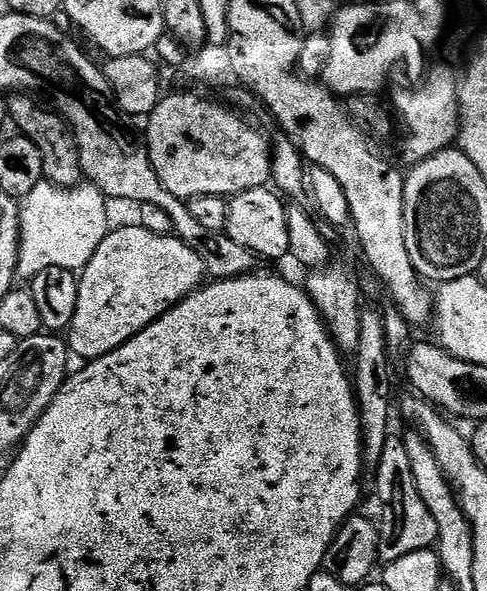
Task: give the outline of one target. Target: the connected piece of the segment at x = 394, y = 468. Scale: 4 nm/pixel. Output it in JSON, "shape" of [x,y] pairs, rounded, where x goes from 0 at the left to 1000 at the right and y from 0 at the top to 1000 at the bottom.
{"shape":[[[801,738],[793,745],[784,778],[768,792],[768,802],[772,802],[772,829],[780,834],[782,853],[789,854],[789,878],[778,878],[776,883],[778,949],[795,954],[819,948],[823,941],[842,941],[842,934],[889,929],[899,907],[899,887],[891,887],[883,860],[875,860],[867,839],[858,839],[858,826],[850,821],[850,799],[842,794],[842,772],[834,772],[828,739]]]}

